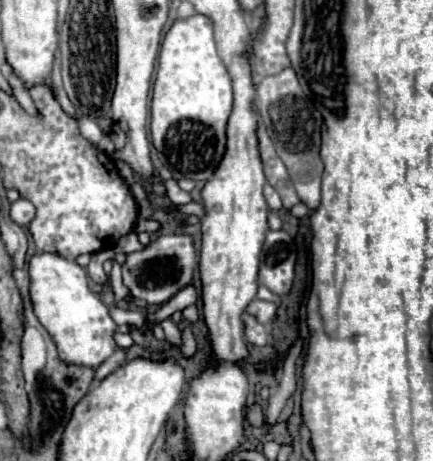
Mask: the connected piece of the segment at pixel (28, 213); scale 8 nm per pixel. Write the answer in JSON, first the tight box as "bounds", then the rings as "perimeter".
{"bounds":[10,198,36,226],"perimeter":[[[18,198],[18,200],[12,204],[12,208],[10,208],[12,220],[14,220],[16,224],[20,224],[20,226],[28,226],[28,224],[34,220],[34,214],[36,214],[36,210],[34,210],[32,202],[26,200],[26,198]]]}

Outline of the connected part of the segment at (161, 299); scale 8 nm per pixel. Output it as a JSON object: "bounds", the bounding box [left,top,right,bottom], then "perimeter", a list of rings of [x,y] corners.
{"bounds":[122,234,196,304],"perimeter":[[[184,234],[158,236],[158,240],[148,244],[144,250],[128,254],[126,262],[122,264],[122,280],[132,296],[142,298],[148,304],[164,304],[178,290],[190,284],[194,266],[196,266],[196,252],[190,236]]]}

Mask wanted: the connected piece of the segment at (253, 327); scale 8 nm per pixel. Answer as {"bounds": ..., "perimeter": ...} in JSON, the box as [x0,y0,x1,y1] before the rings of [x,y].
{"bounds":[242,312,268,346],"perimeter":[[[244,312],[242,322],[244,322],[244,336],[248,342],[252,342],[256,346],[264,346],[268,342],[268,328],[262,326],[254,316]]]}

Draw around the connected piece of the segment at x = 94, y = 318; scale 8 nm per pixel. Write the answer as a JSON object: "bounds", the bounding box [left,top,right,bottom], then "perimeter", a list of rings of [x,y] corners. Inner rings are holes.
{"bounds":[30,252,118,368],"perimeter":[[[38,252],[30,260],[30,298],[34,314],[52,336],[58,356],[66,364],[98,368],[118,348],[114,334],[118,324],[112,320],[108,306],[88,288],[86,268],[62,258],[60,254]]]}

